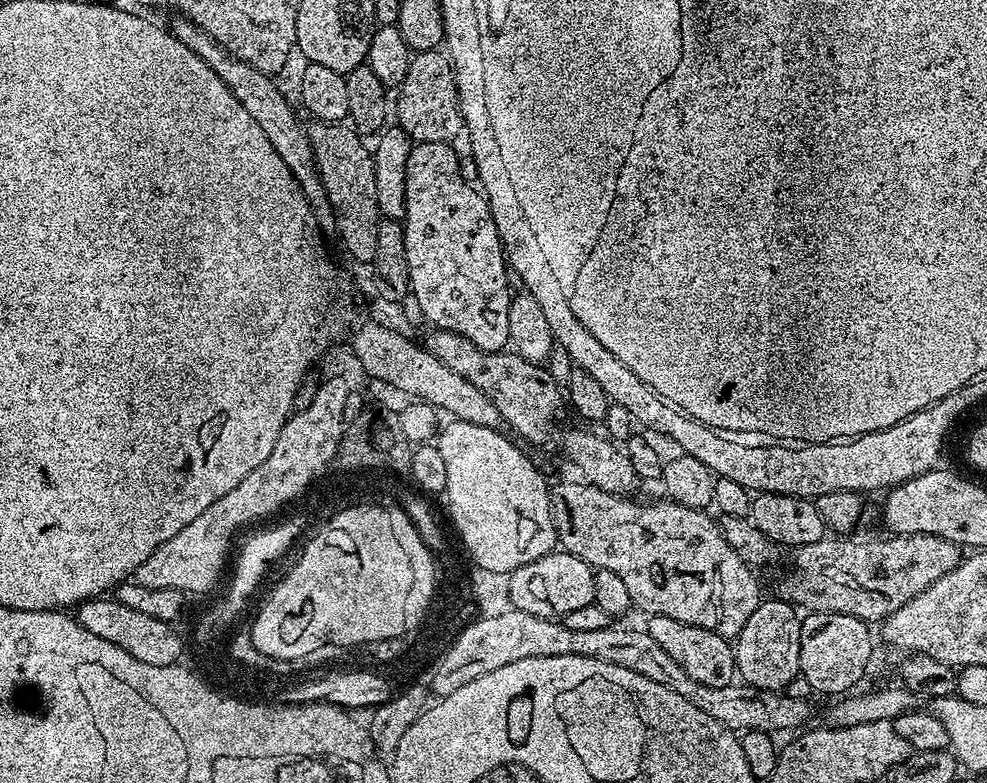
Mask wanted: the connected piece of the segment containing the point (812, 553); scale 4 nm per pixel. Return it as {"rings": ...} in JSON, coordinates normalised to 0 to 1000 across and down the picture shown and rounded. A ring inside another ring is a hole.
{"rings":[[[926,682],[897,683],[897,690],[863,690],[867,687],[843,687],[847,690],[835,690],[829,687],[823,695],[812,695],[805,701],[802,710],[802,727],[798,731],[798,737],[790,746],[789,760],[793,765],[810,774],[815,779],[825,782],[852,782],[861,784],[865,789],[876,794],[895,794],[902,784],[906,784],[922,764],[934,759],[954,733],[967,728],[975,714],[974,696],[952,687],[946,682]]]}

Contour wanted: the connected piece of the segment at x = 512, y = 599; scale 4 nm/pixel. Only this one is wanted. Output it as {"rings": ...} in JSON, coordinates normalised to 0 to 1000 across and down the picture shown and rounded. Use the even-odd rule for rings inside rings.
{"rings":[[[570,702],[554,705],[549,713],[525,723],[514,732],[516,773],[533,784],[569,789],[578,779],[590,779],[604,765],[602,725],[590,713]]]}

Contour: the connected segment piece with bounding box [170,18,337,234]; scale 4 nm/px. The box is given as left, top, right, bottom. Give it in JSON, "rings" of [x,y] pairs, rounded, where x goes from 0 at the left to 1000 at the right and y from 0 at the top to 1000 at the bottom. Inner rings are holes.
{"rings":[[[178,23],[178,27],[172,31],[172,40],[178,45],[180,54],[193,59],[193,64],[197,64],[197,69],[201,69],[201,74],[205,74],[205,79],[209,79],[209,84],[213,84],[213,89],[217,89],[217,95],[221,95],[221,100],[225,100],[225,105],[229,105],[229,110],[235,116],[237,125],[241,125],[241,130],[245,130],[245,135],[249,135],[253,151],[257,151],[257,156],[261,156],[261,161],[265,161],[270,176],[274,176],[278,192],[282,192],[282,202],[286,202],[286,207],[290,207],[290,212],[304,234],[306,248],[312,262],[316,264],[324,295],[329,299],[339,298],[341,295],[340,275],[336,271],[336,263],[332,257],[332,244],[328,241],[324,220],[320,215],[318,192],[312,179],[312,165],[307,157],[304,160],[304,153],[300,149],[295,130],[288,124],[287,115],[276,103],[279,101],[273,93],[257,89],[257,84],[234,72],[226,59],[217,54],[217,49],[213,49],[213,43],[204,38],[196,26]]]}

